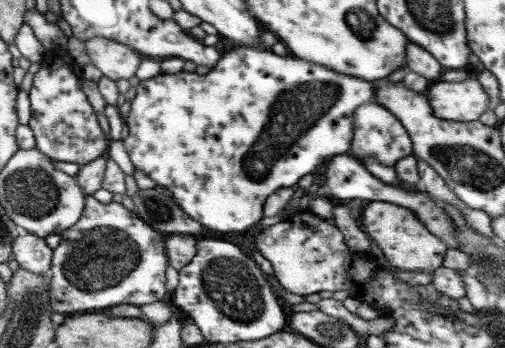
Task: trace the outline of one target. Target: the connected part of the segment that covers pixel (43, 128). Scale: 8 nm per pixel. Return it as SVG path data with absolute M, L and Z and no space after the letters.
M57 52L57 58L42 64L35 74L33 87L29 90L34 113L29 125L35 132L37 148L50 159L86 165L96 161L106 150L106 140L96 122L96 112L80 85L83 79L76 74L77 67L70 64L71 70L68 70L67 64L67 59Z

